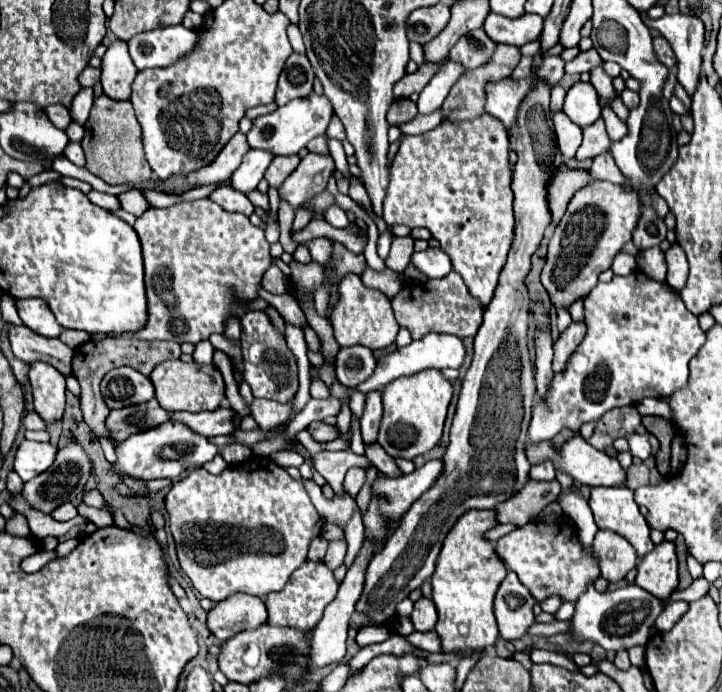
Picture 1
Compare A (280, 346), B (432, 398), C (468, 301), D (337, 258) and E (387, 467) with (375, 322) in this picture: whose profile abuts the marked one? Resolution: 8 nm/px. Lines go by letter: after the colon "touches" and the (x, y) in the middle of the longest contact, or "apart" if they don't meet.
A: apart
B: apart
C: touches (393, 313)
D: touches (339, 293)
E: apart

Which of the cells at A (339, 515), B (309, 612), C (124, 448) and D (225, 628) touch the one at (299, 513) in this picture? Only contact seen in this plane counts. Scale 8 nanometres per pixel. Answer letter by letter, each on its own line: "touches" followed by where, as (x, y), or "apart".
A: touches (313, 503)
B: touches (287, 581)
C: touches (193, 469)
D: touches (240, 593)

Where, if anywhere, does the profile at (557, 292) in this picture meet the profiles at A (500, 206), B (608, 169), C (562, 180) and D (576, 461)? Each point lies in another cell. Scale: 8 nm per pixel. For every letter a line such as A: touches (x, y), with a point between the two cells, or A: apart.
A: apart
B: touches (608, 181)
C: touches (571, 199)
D: apart

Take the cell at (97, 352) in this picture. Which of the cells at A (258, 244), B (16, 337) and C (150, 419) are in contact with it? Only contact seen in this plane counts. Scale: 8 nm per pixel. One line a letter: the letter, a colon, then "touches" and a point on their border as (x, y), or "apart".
A: touches (155, 339)
B: touches (72, 363)
C: touches (109, 429)

